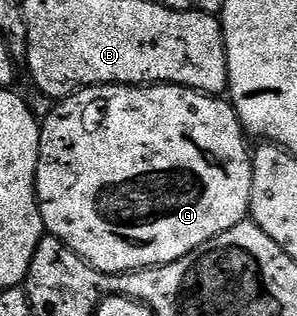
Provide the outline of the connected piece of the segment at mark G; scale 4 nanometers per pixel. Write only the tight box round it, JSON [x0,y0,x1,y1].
[35,84,252,274]

